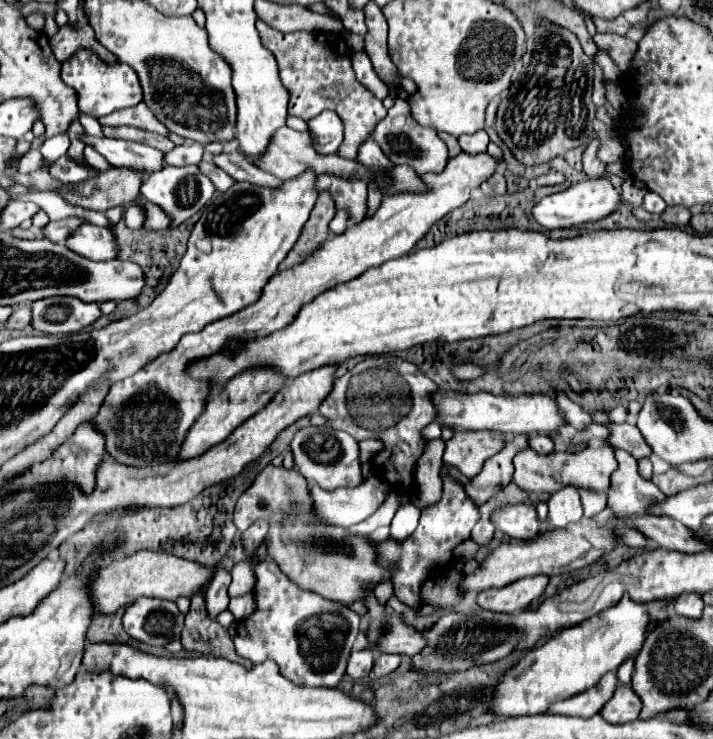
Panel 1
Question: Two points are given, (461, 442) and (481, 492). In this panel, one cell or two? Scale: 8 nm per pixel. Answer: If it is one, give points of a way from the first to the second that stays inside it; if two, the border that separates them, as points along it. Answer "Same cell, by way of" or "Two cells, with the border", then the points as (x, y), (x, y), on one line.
Two cells, with the border (470, 480), (481, 471), (484, 463), (490, 457), (502, 451), (506, 446), (507, 440)

